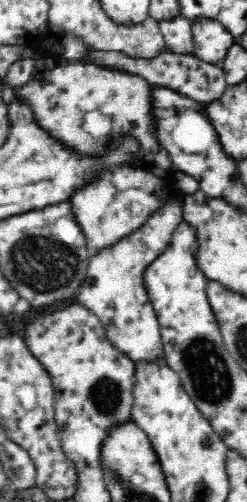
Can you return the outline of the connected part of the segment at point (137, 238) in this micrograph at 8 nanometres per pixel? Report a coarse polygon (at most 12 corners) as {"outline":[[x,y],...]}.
{"outline":[[179,207],[89,260],[78,304],[135,363],[164,364],[145,272]]}

